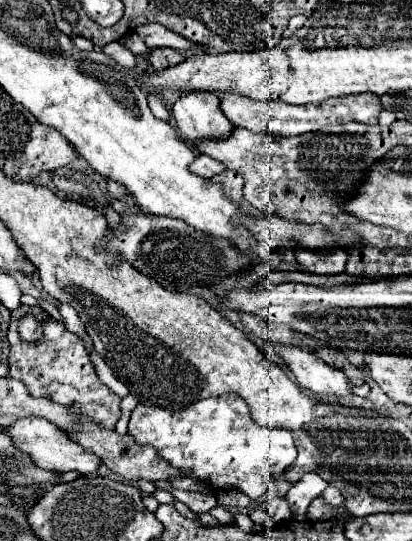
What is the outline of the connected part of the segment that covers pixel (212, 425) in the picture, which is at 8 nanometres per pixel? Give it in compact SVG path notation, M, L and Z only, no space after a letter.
M238 394L198 400L180 412L138 404L128 422L128 434L154 450L178 472L208 484L212 490L238 490L258 500L294 464L298 450L290 430L266 428L250 418L248 404Z

